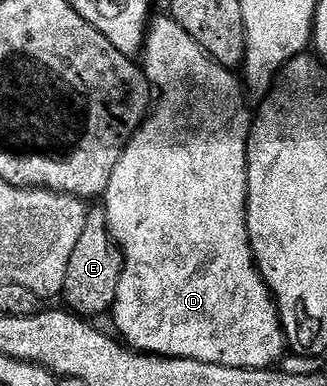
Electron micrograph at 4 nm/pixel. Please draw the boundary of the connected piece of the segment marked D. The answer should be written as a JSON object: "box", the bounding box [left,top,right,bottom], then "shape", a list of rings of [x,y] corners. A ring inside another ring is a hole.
{"box":[102,16,286,370],"shape":[[[159,16],[151,19],[148,27],[148,37],[144,39],[144,48],[142,51],[142,69],[146,77],[148,77],[148,85],[154,91],[154,105],[151,107],[150,113],[141,122],[139,130],[128,140],[127,146],[124,147],[122,156],[118,160],[118,164],[114,168],[114,172],[110,176],[110,184],[106,188],[106,192],[102,196],[102,208],[108,217],[108,230],[112,234],[112,241],[119,246],[120,251],[124,253],[124,271],[122,272],[122,280],[118,284],[118,296],[116,303],[112,305],[110,318],[116,321],[116,330],[121,334],[119,337],[131,349],[145,354],[159,354],[162,358],[189,358],[190,360],[202,360],[206,364],[222,364],[226,368],[246,368],[247,370],[267,370],[277,365],[283,354],[286,354],[286,339],[284,337],[284,329],[280,323],[280,313],[276,310],[276,303],[272,301],[272,294],[267,290],[267,286],[262,280],[260,273],[256,270],[256,261],[252,259],[252,249],[250,248],[250,236],[248,235],[248,131],[246,118],[244,122],[244,98],[242,93],[242,82],[235,78],[233,71],[229,67],[223,66],[215,62],[207,52],[195,42],[184,28],[176,23],[176,19],[171,16],[159,18]]]}

